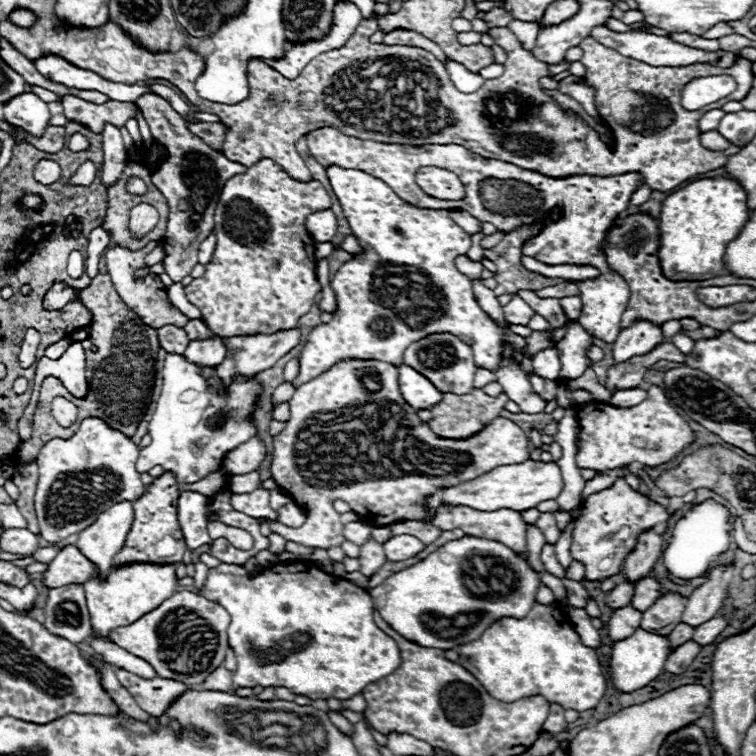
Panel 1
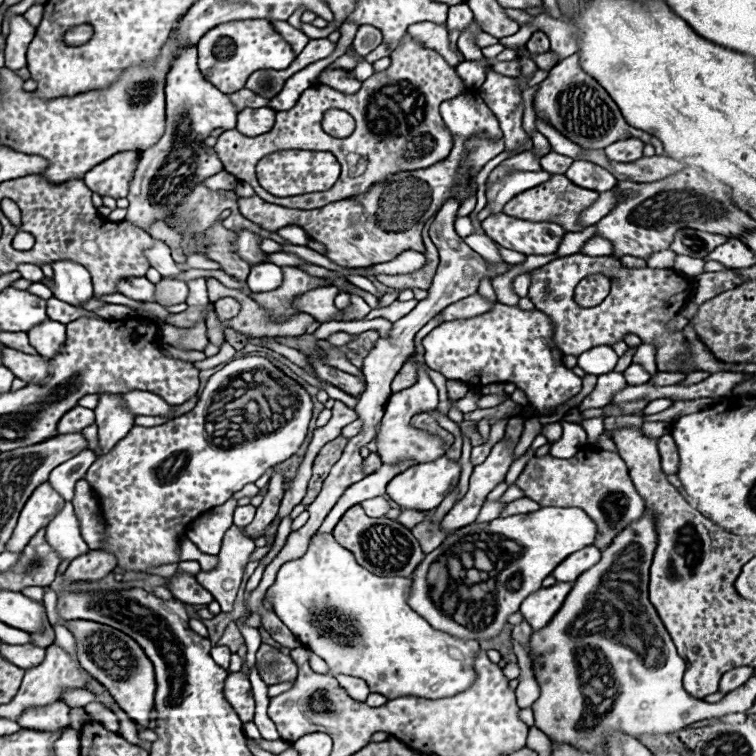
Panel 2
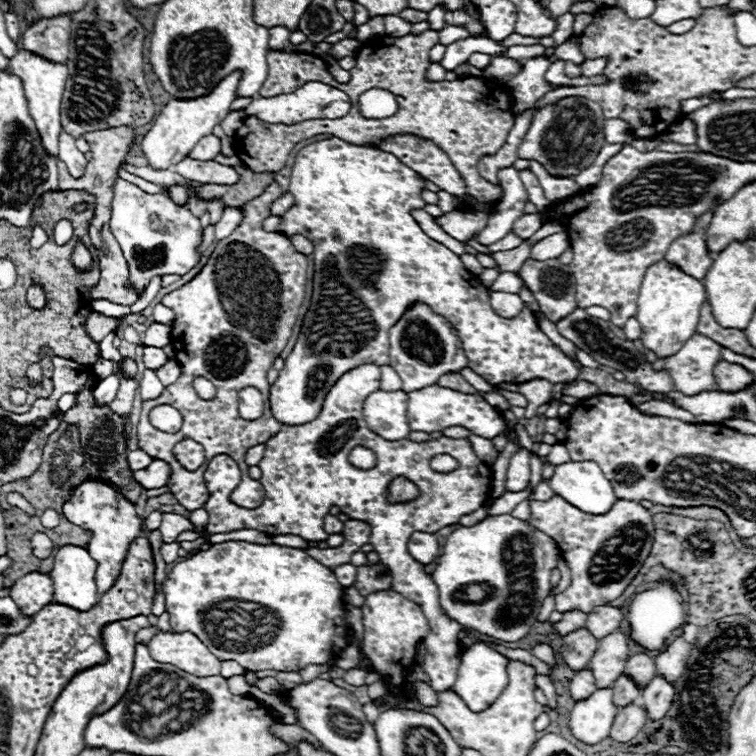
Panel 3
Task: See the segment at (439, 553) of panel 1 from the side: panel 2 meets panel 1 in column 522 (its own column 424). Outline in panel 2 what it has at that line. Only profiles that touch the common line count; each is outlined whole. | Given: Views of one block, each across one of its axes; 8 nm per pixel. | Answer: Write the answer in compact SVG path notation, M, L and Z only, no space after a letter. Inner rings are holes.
M546 506L530 514L516 514L508 518L496 518L484 524L468 524L450 536L426 558L414 572L412 594L408 604L424 616L436 630L444 630L456 638L486 640L500 634L506 618L518 610L520 602L542 588L542 580L572 552L594 544L598 526L580 508L554 508Z

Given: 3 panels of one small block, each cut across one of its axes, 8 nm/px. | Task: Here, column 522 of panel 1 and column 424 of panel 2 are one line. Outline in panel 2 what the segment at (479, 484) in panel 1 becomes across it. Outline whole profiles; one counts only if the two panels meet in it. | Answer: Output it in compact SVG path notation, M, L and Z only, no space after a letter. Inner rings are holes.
M444 455L437 460L432 460L432 462L416 464L412 468L408 468L408 470L400 472L398 476L394 476L386 486L386 494L398 506L402 506L406 510L434 510L456 487L458 477L459 474L455 474L455 462ZM410 496L412 496L412 504L410 504Z

